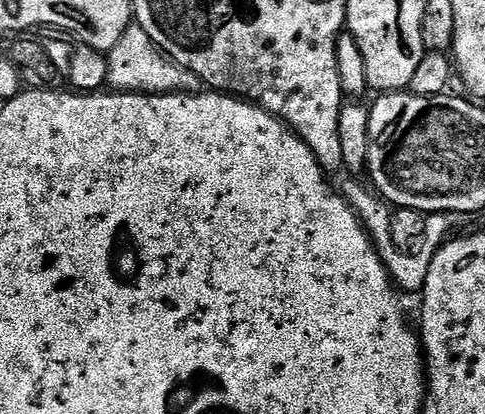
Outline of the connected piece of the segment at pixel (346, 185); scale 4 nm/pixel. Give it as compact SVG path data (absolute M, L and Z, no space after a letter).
M343 175L343 178L337 181L339 193L354 207L355 212L362 219L362 223L366 227L367 233L375 245L375 249L381 255L382 261L386 265L387 273L390 274L392 282L402 292L406 293L407 291L409 293L415 293L415 295L420 294L425 285L425 279L428 278L429 266L436 255L436 251L452 232L452 230L450 231L452 218L448 214L430 214L426 218L426 242L423 251L421 251L421 257L402 257L398 253L395 245L393 245L391 237L392 208L378 194L374 192L371 192L372 194L369 193L370 188L365 183L364 185L359 182L358 178L351 175Z

